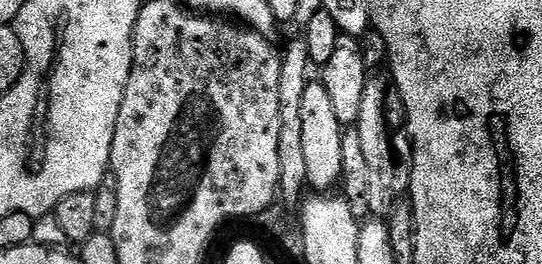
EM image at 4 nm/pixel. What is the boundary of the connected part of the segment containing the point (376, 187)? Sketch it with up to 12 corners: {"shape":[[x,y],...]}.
{"shape":[[391,73],[371,75],[354,129],[366,156],[363,205],[384,220],[409,193],[396,155],[404,101]]}

